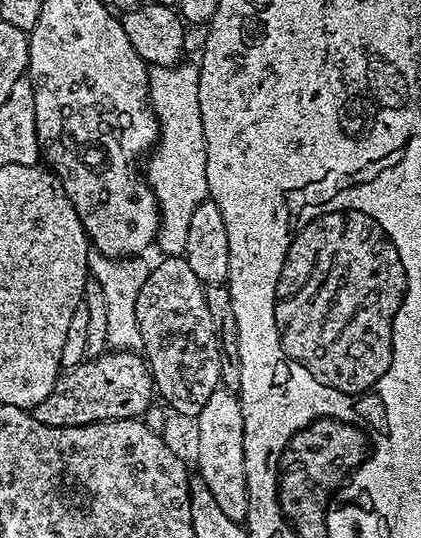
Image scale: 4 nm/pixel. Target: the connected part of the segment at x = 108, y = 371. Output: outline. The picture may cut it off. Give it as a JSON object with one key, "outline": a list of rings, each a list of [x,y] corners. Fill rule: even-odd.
{"outline":[[[113,349],[81,362],[73,370],[64,370],[56,379],[50,396],[31,407],[30,413],[42,424],[62,428],[113,422],[119,418],[140,418],[147,415],[153,405],[154,383],[148,359],[140,352]]]}

